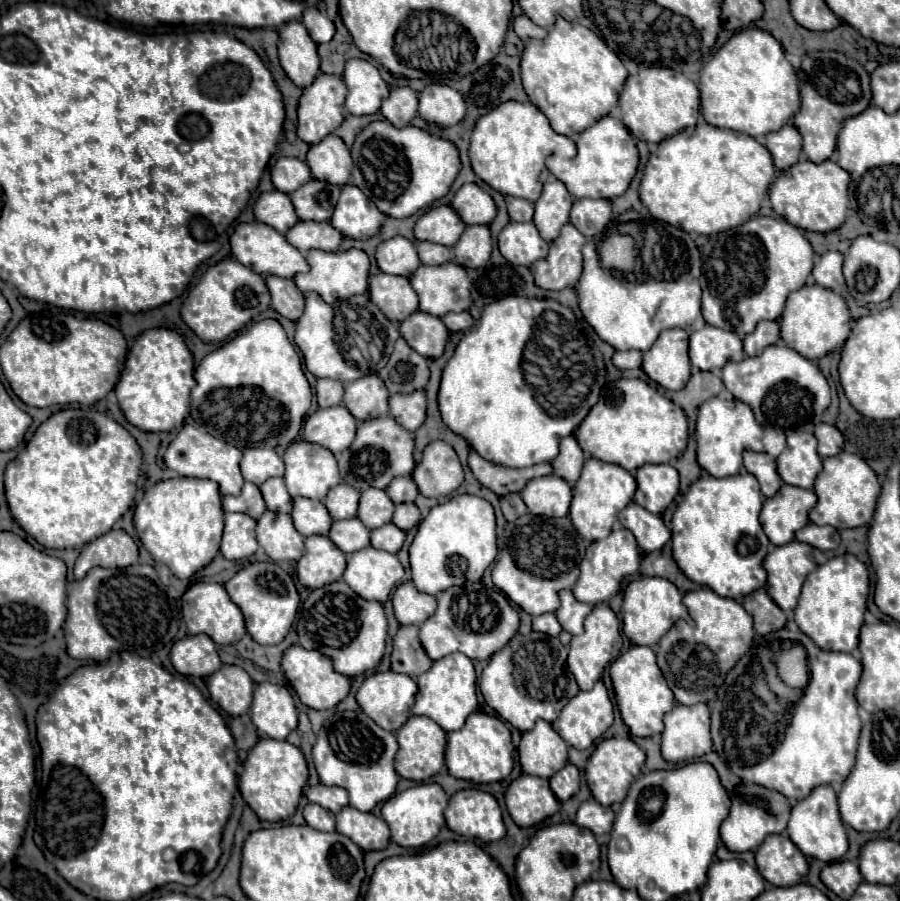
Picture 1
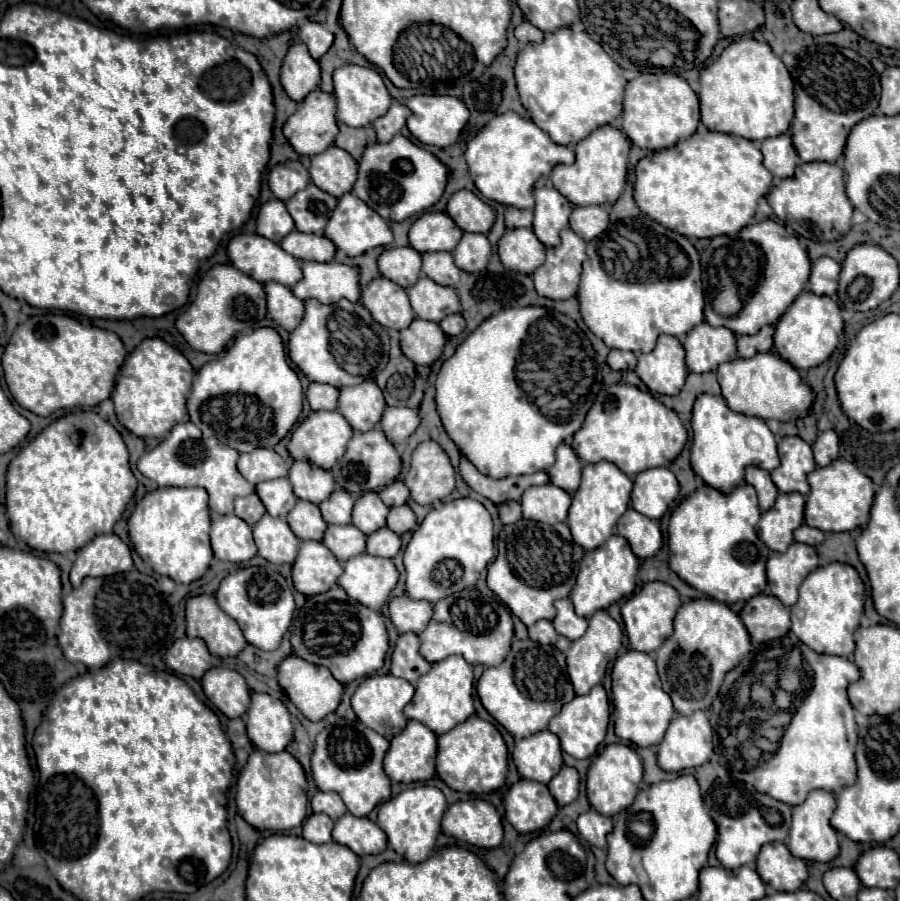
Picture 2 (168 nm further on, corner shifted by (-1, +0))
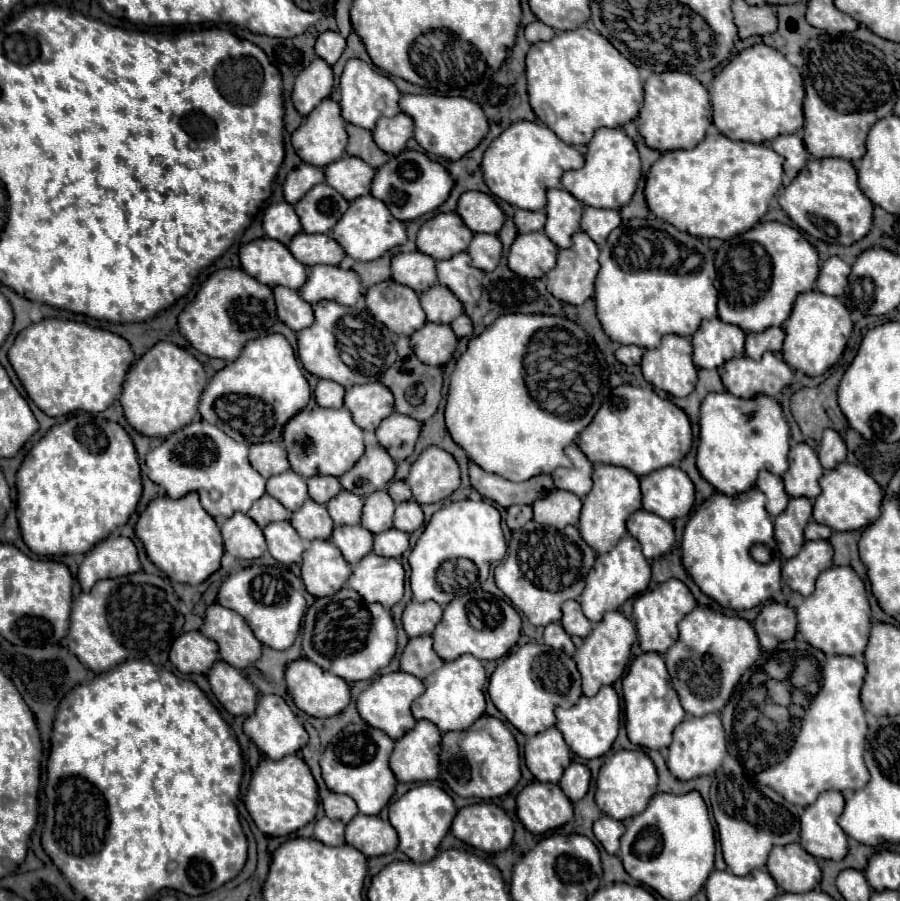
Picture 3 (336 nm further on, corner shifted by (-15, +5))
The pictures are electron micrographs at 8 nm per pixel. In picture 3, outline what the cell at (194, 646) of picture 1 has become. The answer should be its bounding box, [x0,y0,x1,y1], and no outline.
[170,632,220,674]

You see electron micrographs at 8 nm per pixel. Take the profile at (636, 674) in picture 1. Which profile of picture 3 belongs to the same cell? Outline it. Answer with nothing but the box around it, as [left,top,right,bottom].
[622,652,686,750]

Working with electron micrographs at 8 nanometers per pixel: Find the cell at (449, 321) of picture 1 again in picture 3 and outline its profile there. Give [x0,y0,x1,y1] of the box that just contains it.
[450,314,472,338]

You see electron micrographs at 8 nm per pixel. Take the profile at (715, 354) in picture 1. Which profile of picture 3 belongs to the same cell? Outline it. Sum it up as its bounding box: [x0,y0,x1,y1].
[692,318,744,368]

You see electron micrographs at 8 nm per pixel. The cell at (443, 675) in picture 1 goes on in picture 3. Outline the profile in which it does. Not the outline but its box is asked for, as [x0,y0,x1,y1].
[412,654,486,732]

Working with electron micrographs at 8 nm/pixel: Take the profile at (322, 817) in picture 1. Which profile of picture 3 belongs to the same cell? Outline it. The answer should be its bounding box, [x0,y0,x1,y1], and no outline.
[314,816,346,846]

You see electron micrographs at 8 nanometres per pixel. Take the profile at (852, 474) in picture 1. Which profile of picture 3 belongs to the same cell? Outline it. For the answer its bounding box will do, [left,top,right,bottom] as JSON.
[812,464,882,532]

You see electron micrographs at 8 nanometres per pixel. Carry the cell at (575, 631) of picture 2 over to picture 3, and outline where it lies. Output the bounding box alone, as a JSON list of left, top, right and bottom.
[560,600,592,638]

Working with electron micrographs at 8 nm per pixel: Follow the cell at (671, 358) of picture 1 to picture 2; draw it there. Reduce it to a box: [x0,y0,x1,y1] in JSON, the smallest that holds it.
[634,333,688,395]

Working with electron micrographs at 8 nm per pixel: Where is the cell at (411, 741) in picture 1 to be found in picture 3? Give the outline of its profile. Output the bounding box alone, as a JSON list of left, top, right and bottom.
[390,720,440,782]

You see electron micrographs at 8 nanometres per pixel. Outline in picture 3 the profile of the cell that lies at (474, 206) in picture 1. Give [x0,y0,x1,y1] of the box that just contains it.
[456,192,504,234]

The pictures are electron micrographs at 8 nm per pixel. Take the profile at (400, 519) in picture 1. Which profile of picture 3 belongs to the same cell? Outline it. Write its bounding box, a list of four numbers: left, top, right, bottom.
[392,500,424,534]

